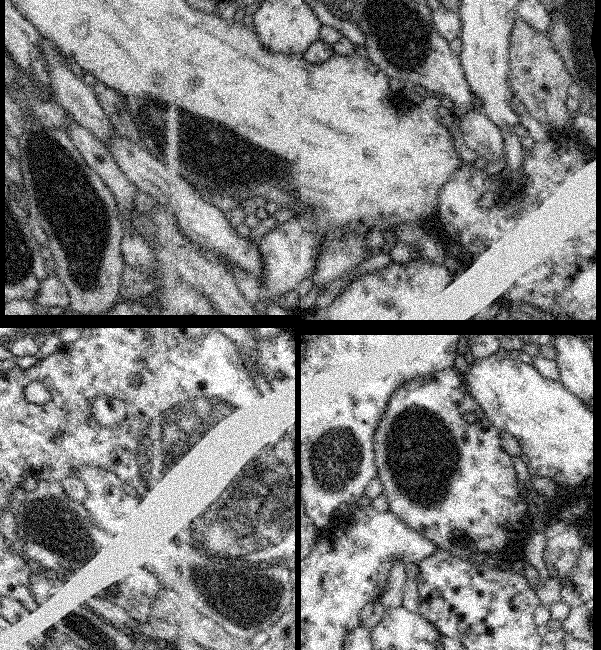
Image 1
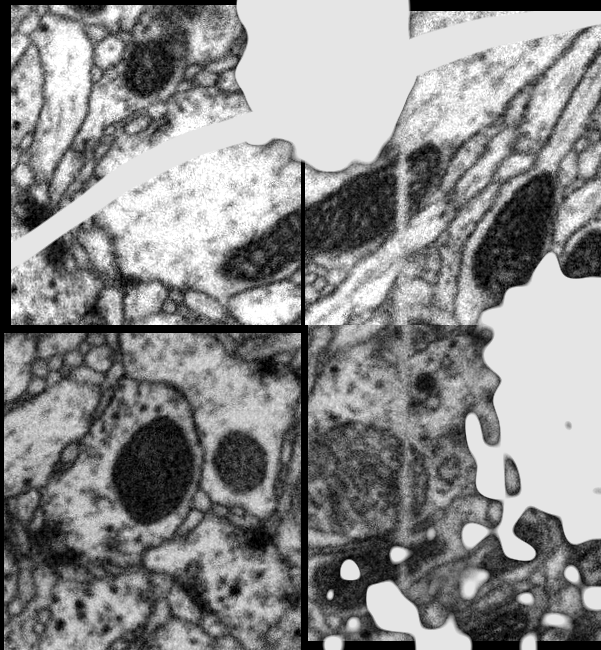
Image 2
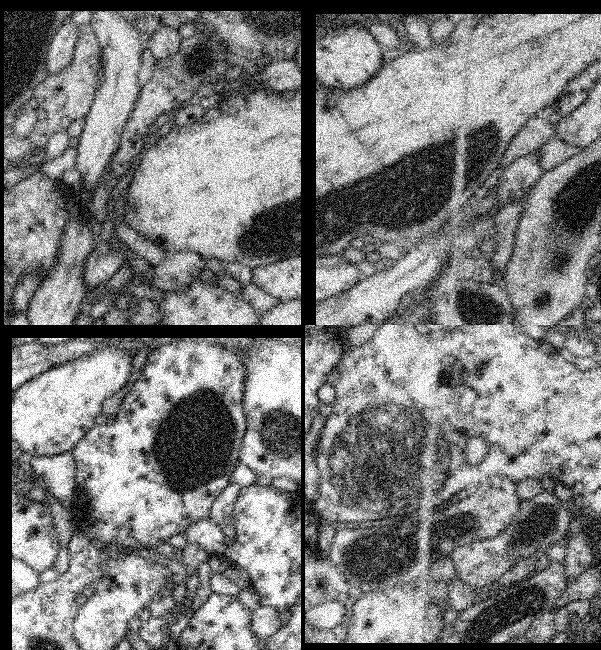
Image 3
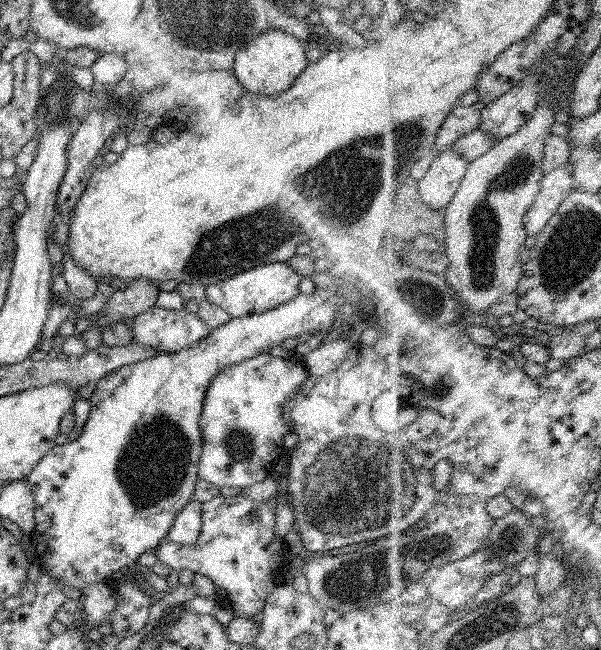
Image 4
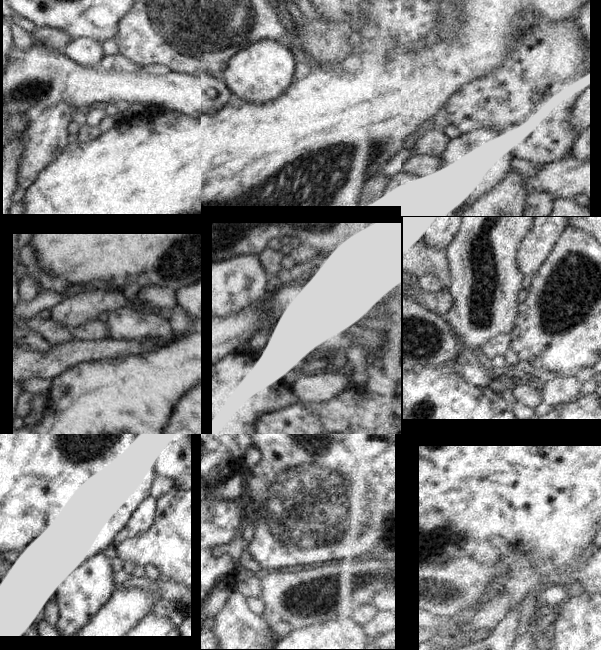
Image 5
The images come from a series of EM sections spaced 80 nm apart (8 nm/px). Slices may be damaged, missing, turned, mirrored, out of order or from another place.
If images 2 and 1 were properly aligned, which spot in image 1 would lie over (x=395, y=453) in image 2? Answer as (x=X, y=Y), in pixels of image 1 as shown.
(x=167, y=427)

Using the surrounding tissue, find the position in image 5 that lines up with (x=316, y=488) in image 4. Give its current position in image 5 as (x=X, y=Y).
(x=270, y=504)

